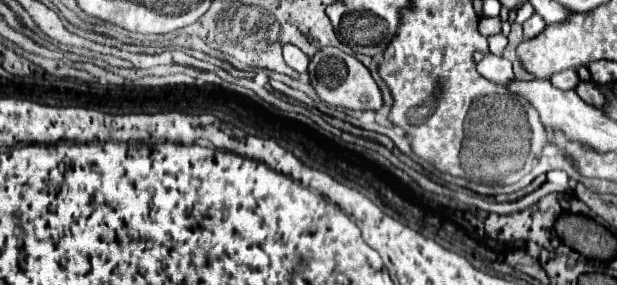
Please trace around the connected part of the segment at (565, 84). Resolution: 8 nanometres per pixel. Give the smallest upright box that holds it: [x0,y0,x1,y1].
[550,70,580,90]

